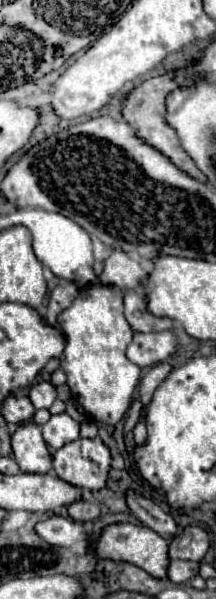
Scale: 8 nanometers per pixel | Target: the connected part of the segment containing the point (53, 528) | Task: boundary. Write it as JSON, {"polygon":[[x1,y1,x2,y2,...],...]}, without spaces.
{"polygon":[[51,516,45,522,39,522,35,530,45,542,61,548,71,548,77,542,89,540,81,522,73,522,71,518,63,518,63,516]]}

